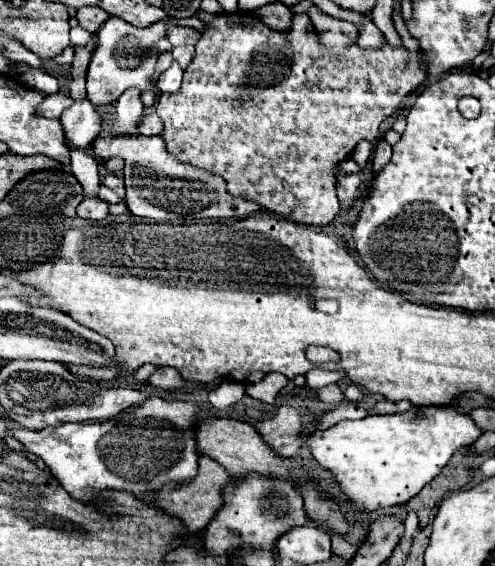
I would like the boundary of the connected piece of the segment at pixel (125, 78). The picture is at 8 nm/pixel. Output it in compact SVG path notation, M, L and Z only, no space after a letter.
M108 18L102 24L102 28L94 34L98 40L98 46L96 46L90 66L88 66L86 98L92 102L92 106L114 104L126 88L140 88L140 90L148 90L150 86L156 88L156 84L152 82L152 74L154 74L154 68L158 62L158 54L150 48L158 40L166 38L166 30L176 24L178 24L176 20L164 20L164 22L156 22L148 28L138 28L138 26L126 24L122 18Z

